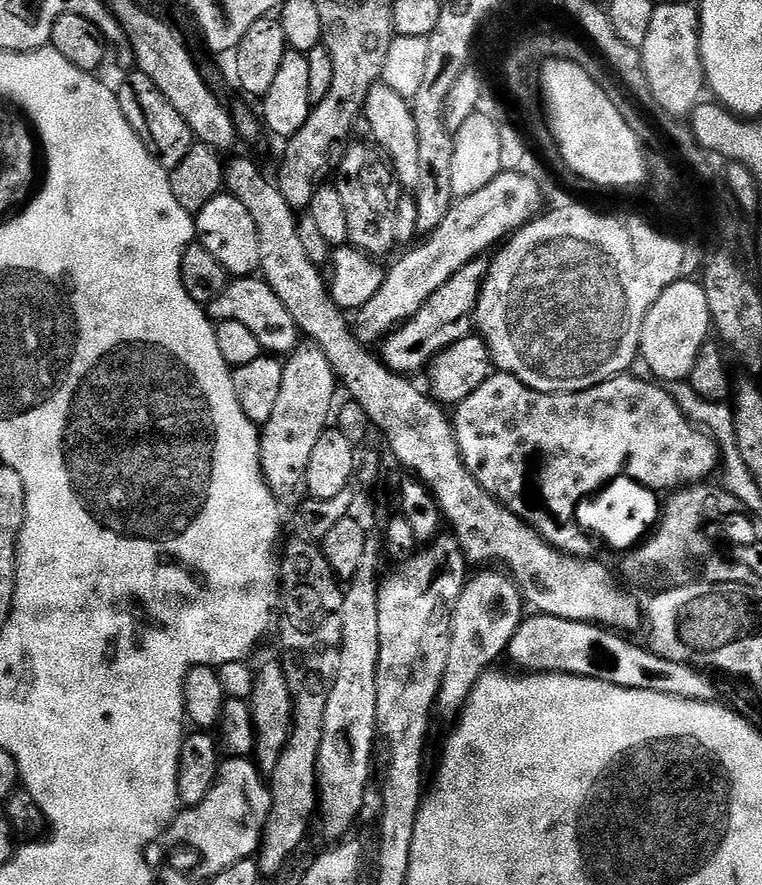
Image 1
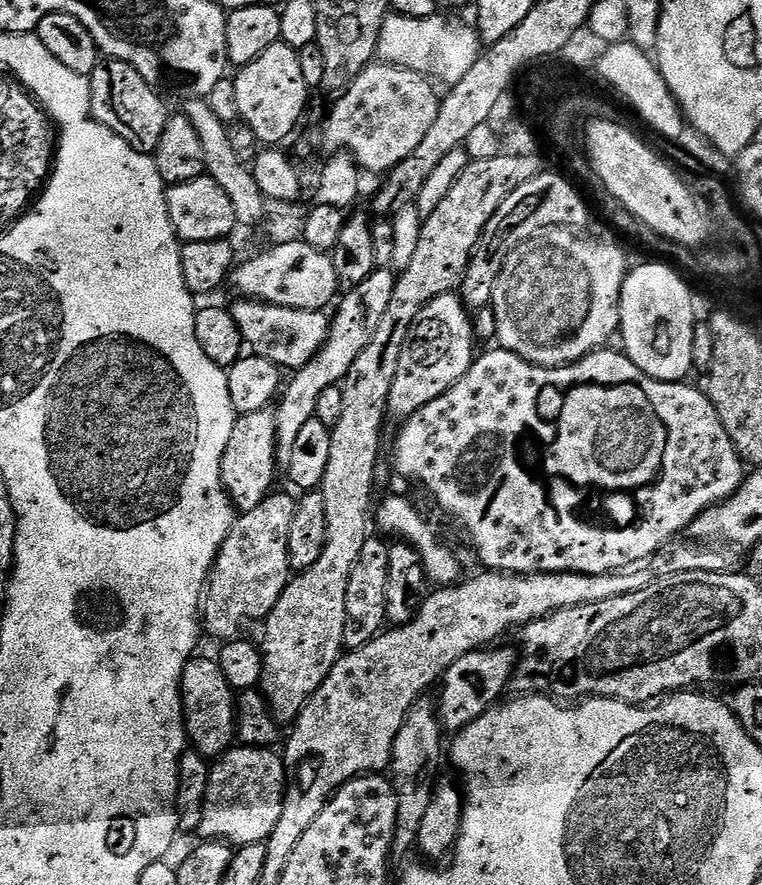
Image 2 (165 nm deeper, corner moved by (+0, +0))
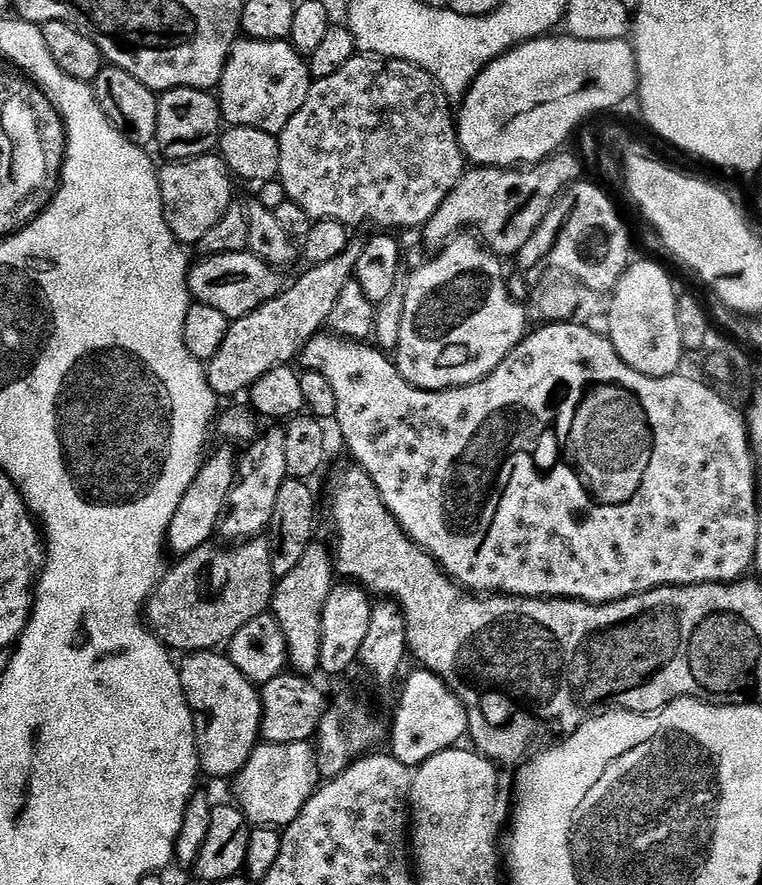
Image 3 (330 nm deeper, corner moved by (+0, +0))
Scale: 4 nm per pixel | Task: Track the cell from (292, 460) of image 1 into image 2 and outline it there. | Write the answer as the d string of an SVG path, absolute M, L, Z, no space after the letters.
M265 410L249 416L240 416L230 438L230 446L226 446L220 475L224 478L224 487L228 489L233 504L241 513L257 508L273 491L272 483L276 480L276 456L278 457L277 413Z

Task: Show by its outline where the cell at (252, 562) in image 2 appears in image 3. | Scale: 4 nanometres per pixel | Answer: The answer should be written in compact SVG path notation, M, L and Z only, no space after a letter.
M253 538L237 543L233 552L215 552L205 546L167 569L158 587L146 605L146 623L169 649L180 654L206 652L227 645L248 622L265 615L272 606L272 594L276 591L278 577L272 569L273 545L264 538Z

